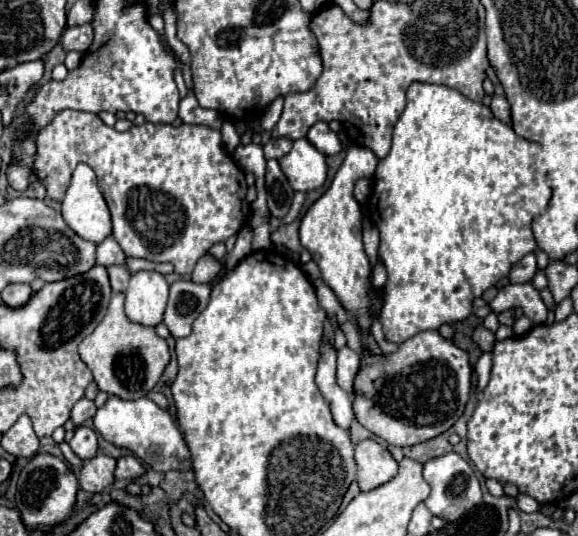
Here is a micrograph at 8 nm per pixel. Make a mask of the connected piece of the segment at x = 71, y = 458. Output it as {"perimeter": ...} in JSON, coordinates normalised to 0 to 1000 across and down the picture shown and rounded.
{"perimeter":[[[106,823],[106,826],[102,826],[102,834],[106,834],[109,853],[123,864],[123,871],[133,871],[133,875],[137,875],[137,871],[144,868],[144,860],[140,860],[126,841],[123,841],[123,834],[119,834],[119,826],[116,826],[116,823]]]}

